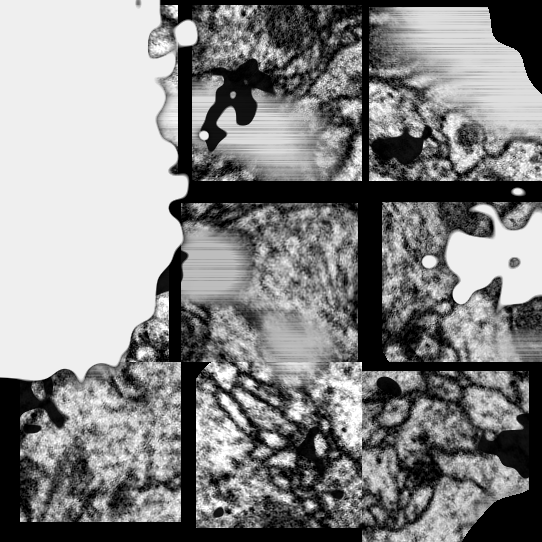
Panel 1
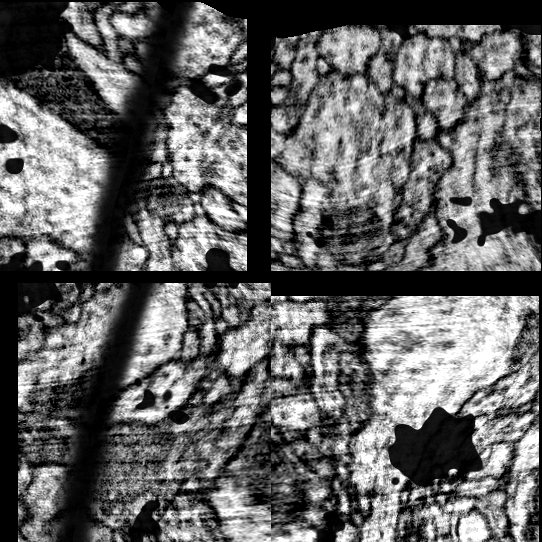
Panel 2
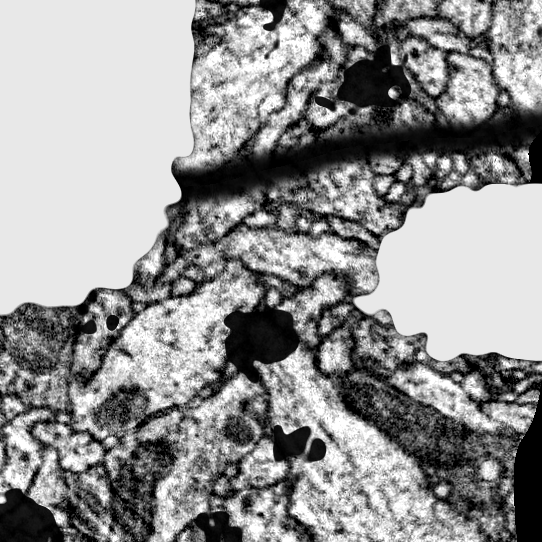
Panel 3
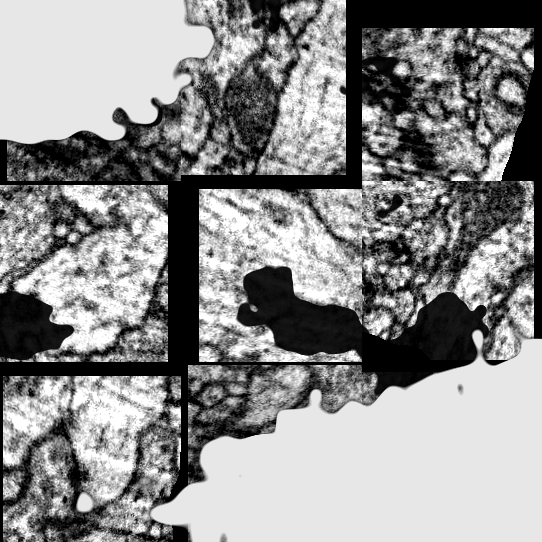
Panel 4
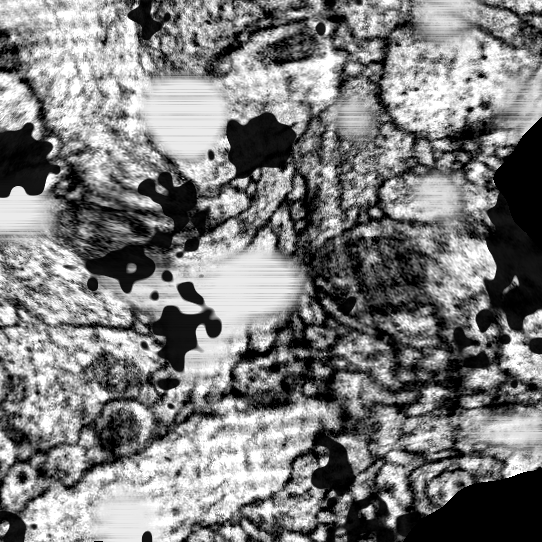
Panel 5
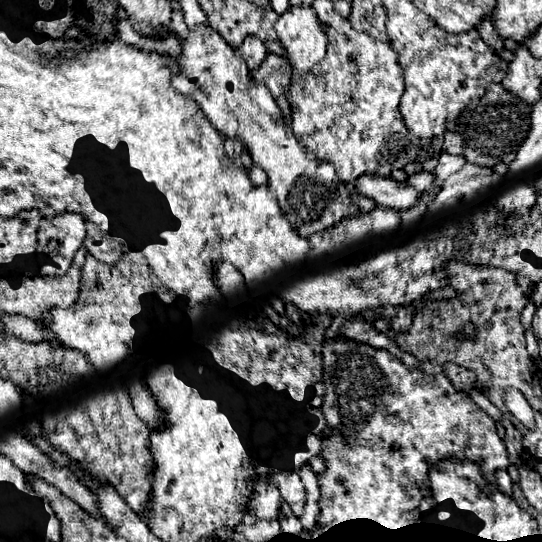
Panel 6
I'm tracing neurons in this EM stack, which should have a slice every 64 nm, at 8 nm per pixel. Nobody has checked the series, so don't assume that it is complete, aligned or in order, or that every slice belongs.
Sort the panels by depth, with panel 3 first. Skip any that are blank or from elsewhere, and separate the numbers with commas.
3, 2, 5, 4, 6, 1

